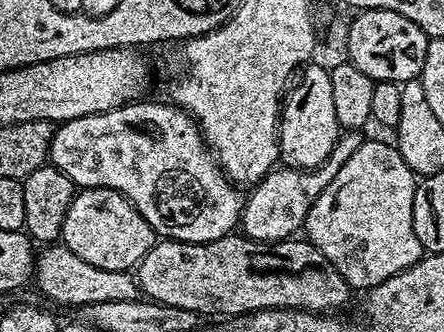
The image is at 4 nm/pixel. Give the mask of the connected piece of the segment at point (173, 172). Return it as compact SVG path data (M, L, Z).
M163 101L164 103L148 102L125 103L123 107L116 107L112 111L94 113L93 115L78 117L59 124L52 132L52 144L48 150L51 166L57 167L62 173L66 173L66 177L70 177L70 181L75 183L77 188L105 187L106 189L114 189L118 193L122 193L135 205L138 213L142 213L142 217L146 217L146 221L154 228L157 236L164 239L177 239L183 243L209 243L210 241L218 241L223 235L233 234L237 230L244 214L245 196L242 194L241 188L233 183L225 175L223 169L220 168L219 161L216 160L211 147L208 146L208 142L204 139L204 134L201 133L200 127L191 115L187 115L181 107L175 106L168 101Z

